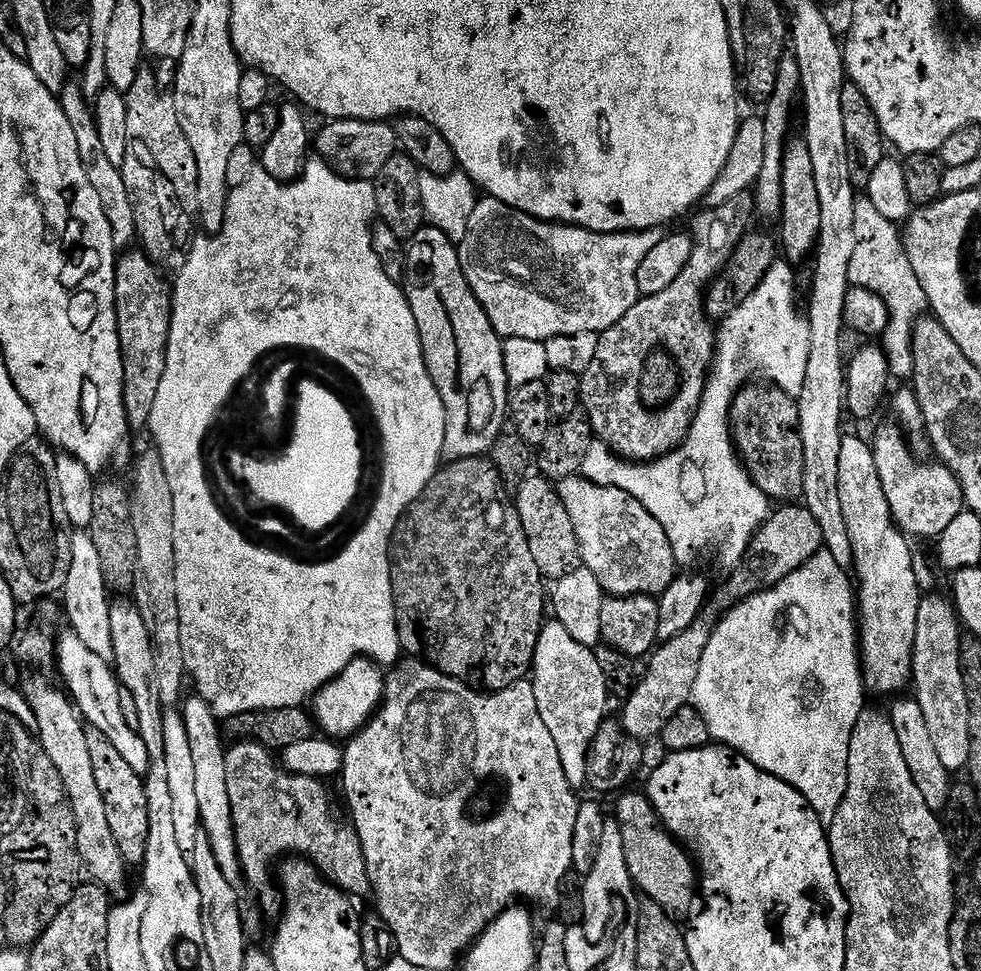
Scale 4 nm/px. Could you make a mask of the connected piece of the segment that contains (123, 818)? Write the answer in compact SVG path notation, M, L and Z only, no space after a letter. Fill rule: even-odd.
M88 726L85 734L87 748L90 749L91 765L94 766L95 781L98 782L99 793L105 799L106 815L114 841L128 866L143 865L146 838L150 838L150 818L144 789L145 777L139 776L123 760L122 754L118 754L118 749L112 745L110 738L106 738L106 734L102 734L102 730Z

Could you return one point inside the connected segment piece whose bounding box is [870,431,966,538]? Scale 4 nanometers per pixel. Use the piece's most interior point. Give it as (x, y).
(924, 498)

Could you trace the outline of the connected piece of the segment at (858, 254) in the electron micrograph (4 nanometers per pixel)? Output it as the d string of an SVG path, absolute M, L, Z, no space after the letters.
M867 194L861 195L856 201L854 210L854 258L850 258L850 278L849 285L865 288L873 291L882 298L888 307L889 324L882 335L882 347L885 356L888 358L888 370L893 377L907 381L912 375L912 328L917 320L925 315L928 308L928 296L924 292L922 282L918 282L918 274L914 274L914 266L910 264L908 252L904 249L902 232L890 218L882 218L881 212L874 207L874 202L870 202Z

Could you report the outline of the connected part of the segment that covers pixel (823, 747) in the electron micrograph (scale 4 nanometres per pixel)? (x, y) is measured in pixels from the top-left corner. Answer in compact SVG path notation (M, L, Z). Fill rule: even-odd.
M826 550L816 553L810 562L806 562L794 574L787 576L775 588L755 593L751 598L743 601L742 609L732 610L728 616L717 623L712 631L710 642L702 654L702 666L698 666L698 678L694 678L694 690L691 703L700 711L702 718L706 718L706 726L710 726L710 734L717 745L725 748L733 748L754 766L758 766L763 772L777 776L782 782L793 784L806 798L806 802L816 811L816 817L825 824L834 822L834 814L838 814L838 806L842 806L842 798L846 794L848 785L848 763L850 762L850 734L854 734L854 726L858 722L858 714L862 714L866 707L866 685L864 673L858 655L858 604L854 599L854 584L849 573L834 560L834 554ZM792 624L812 624L801 632L795 632Z

